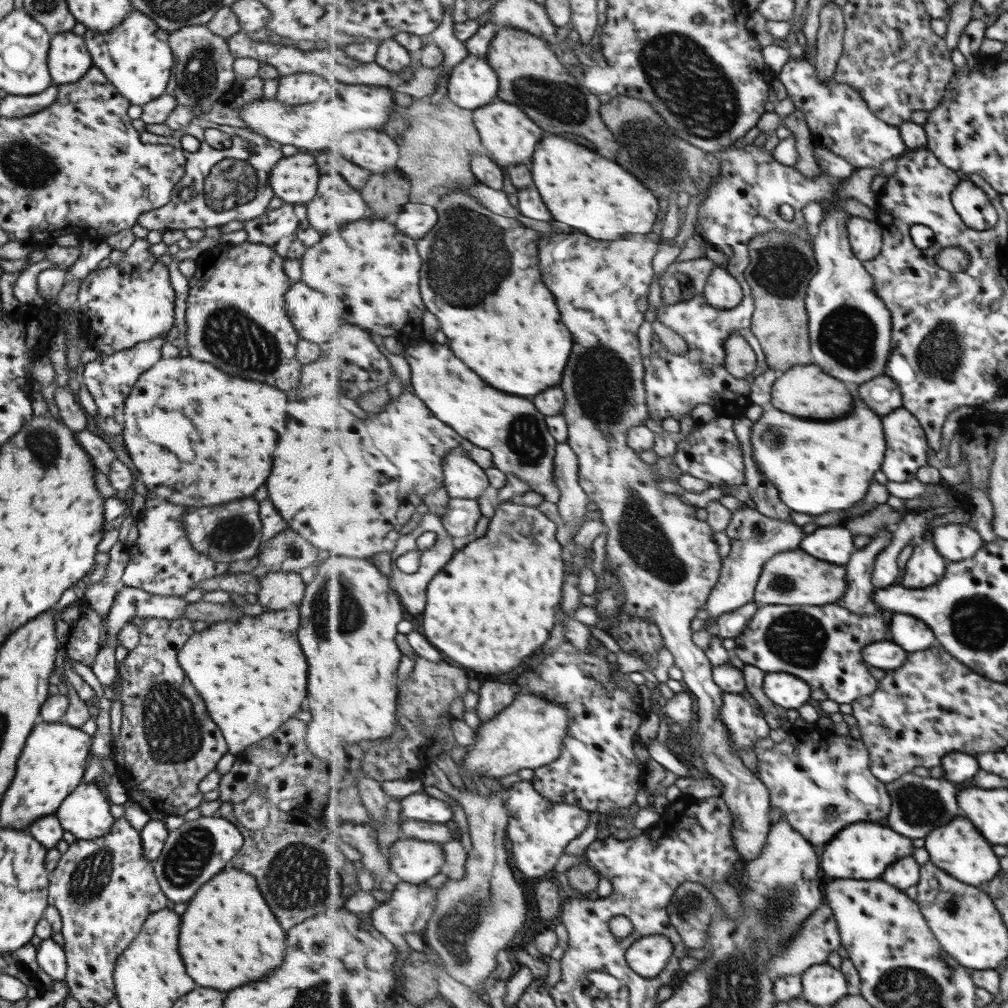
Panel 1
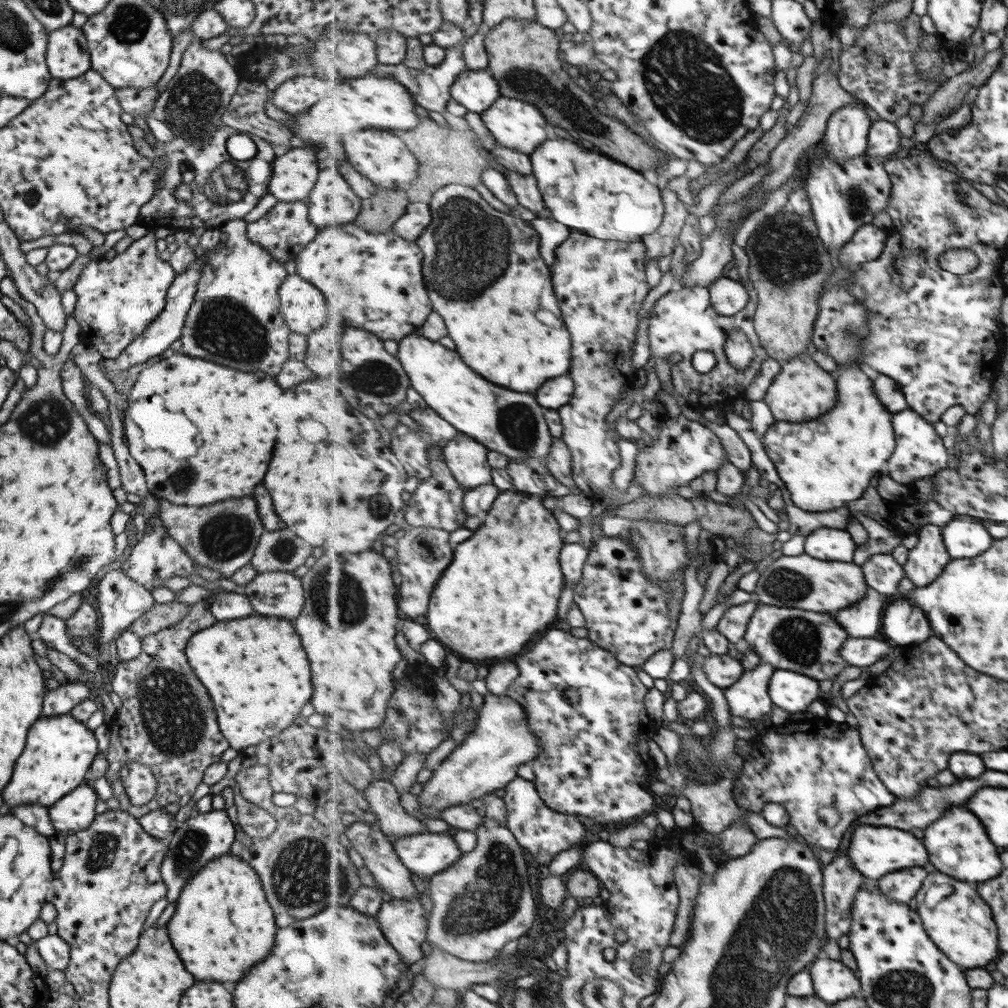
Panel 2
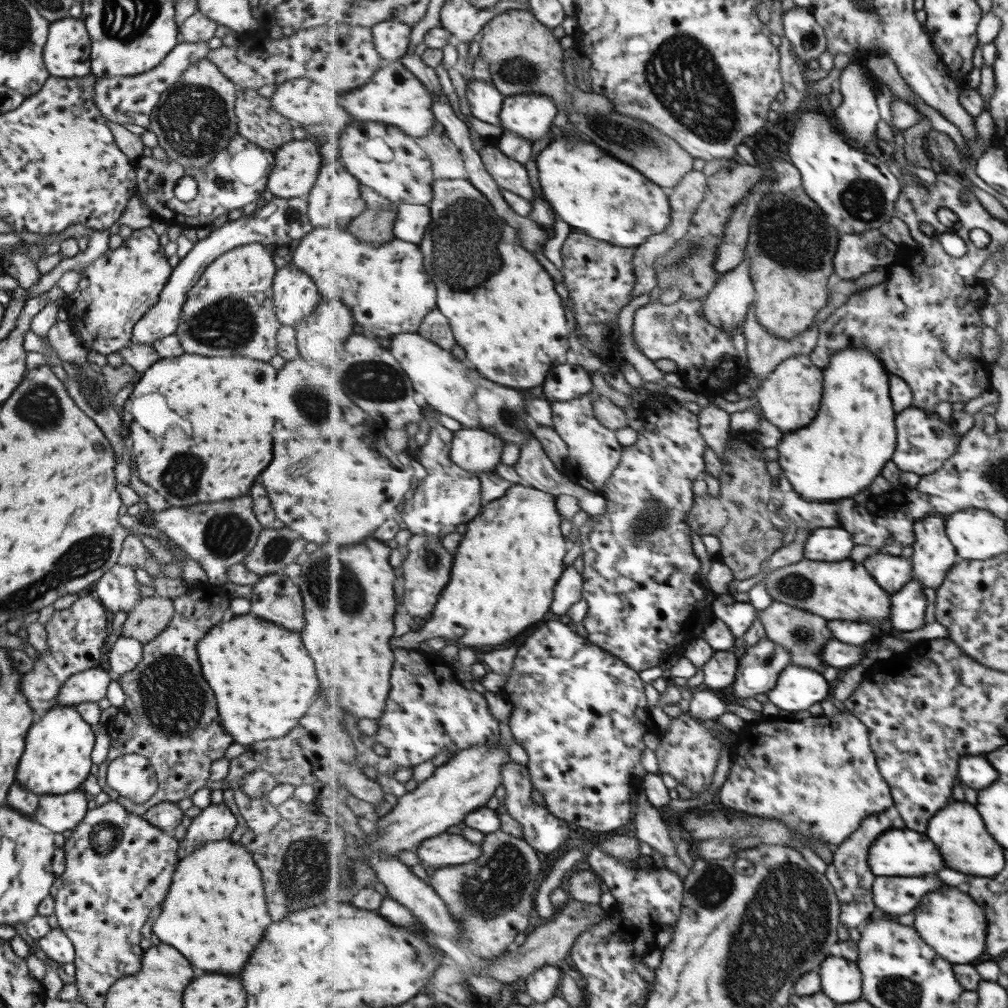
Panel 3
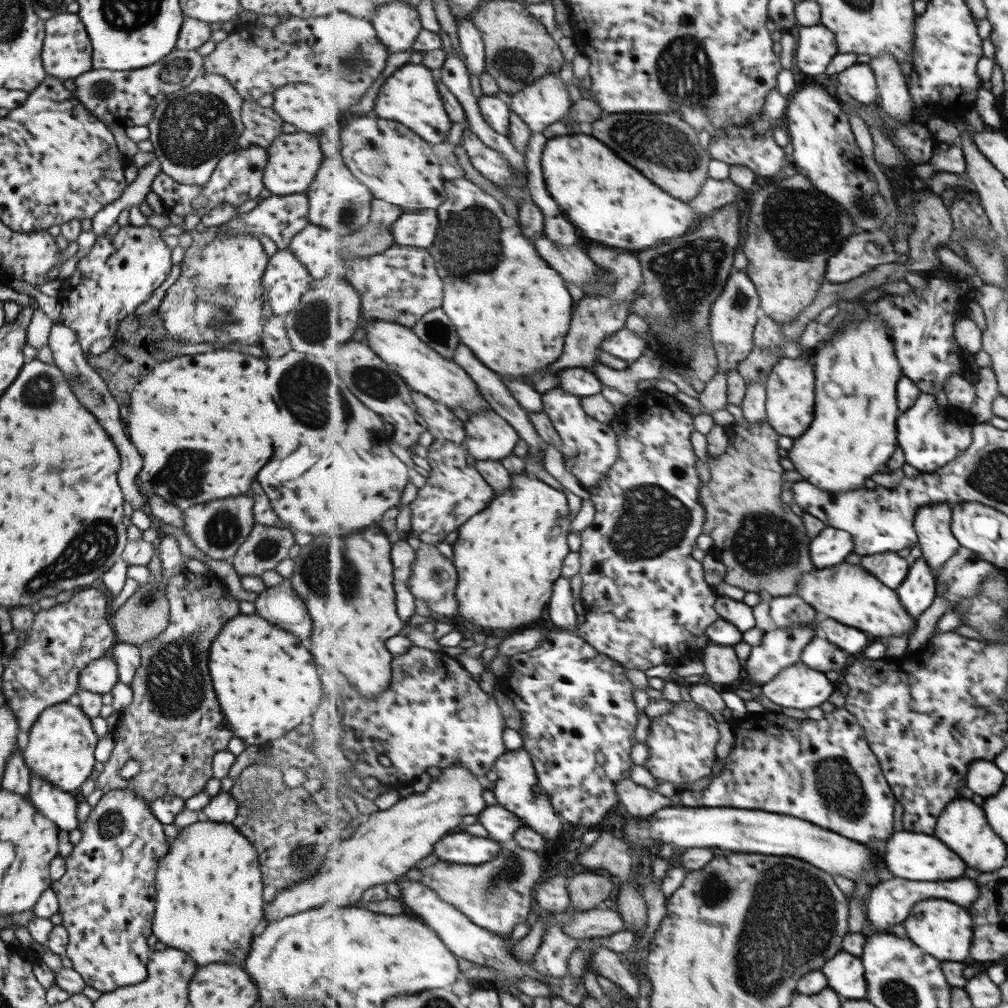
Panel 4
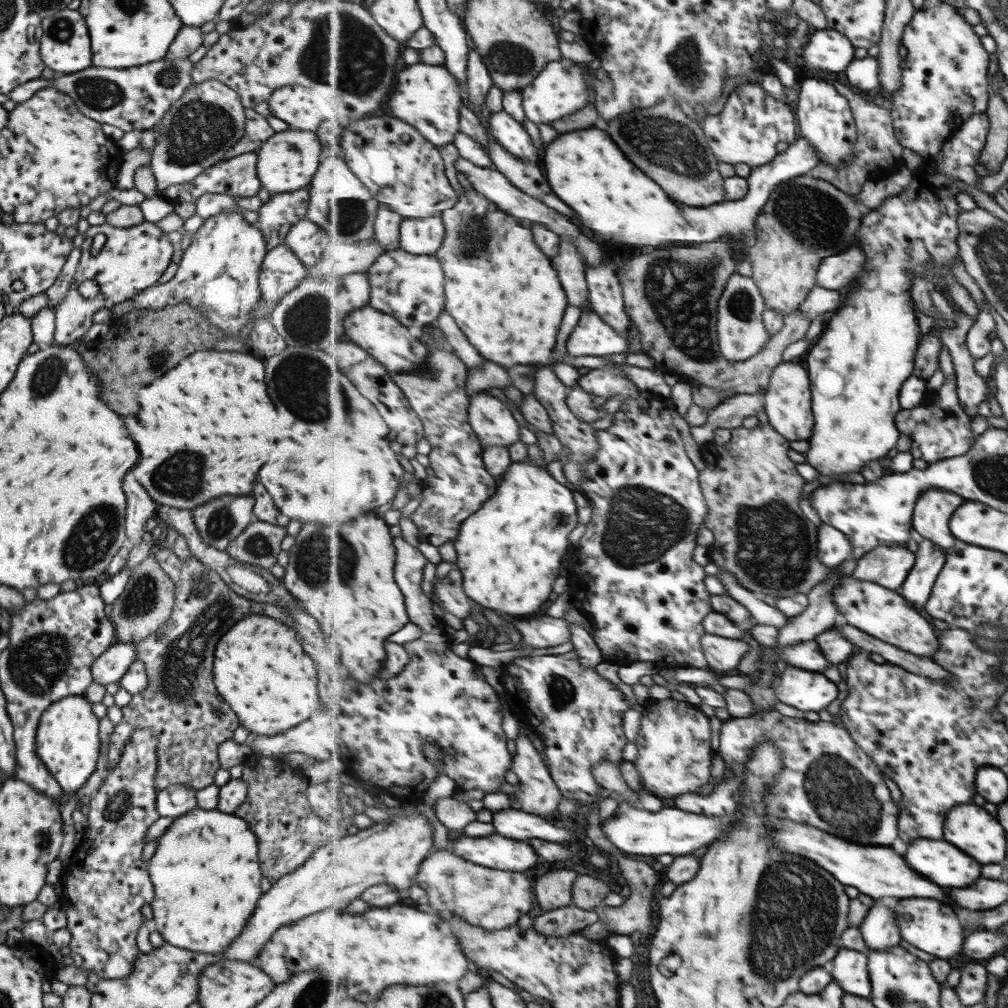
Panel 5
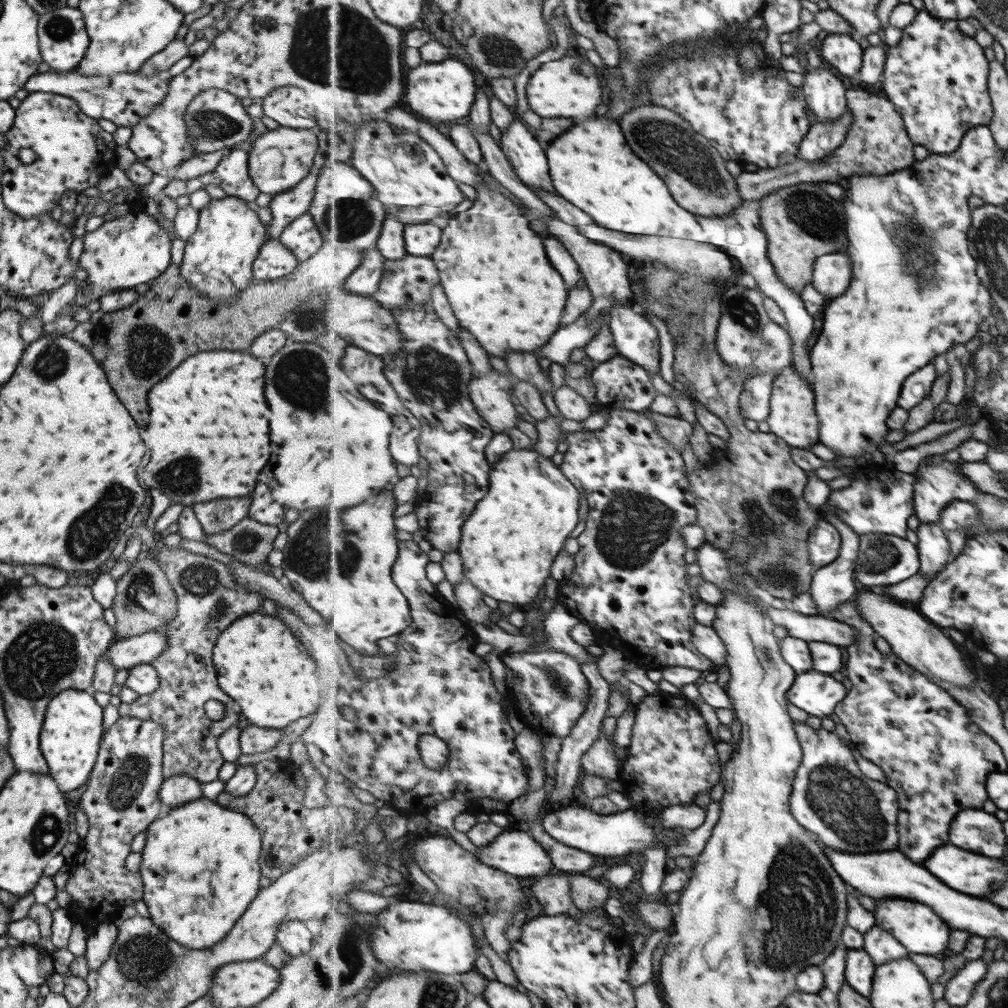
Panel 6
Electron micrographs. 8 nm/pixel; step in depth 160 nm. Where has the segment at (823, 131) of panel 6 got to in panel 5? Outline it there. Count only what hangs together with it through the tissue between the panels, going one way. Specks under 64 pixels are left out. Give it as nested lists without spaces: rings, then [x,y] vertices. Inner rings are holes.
[[[599,128],[575,130],[563,134],[553,144],[546,144],[541,164],[555,194],[567,202],[591,230],[601,234],[603,243],[615,240],[633,247],[666,248],[728,238],[751,249],[759,241],[757,219],[773,191],[782,183],[808,175],[820,162],[819,154],[811,146],[810,140],[799,136],[769,165],[752,169],[747,178],[750,188],[747,196],[705,208],[687,206],[671,198],[653,178],[649,178],[623,154],[623,150],[605,130]]]

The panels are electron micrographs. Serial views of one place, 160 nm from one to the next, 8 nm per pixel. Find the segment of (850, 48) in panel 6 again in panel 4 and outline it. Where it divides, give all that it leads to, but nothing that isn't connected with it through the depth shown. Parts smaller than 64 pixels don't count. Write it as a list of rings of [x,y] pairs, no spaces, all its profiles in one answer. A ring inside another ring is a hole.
[[[820,22],[799,30],[796,65],[803,73],[825,74],[839,53],[836,34]]]

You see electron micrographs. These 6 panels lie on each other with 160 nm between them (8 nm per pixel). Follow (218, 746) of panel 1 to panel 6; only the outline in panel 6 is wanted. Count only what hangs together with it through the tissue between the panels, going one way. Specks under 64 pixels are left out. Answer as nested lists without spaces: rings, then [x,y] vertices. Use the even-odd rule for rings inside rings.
[[[159,544],[155,554],[155,562],[165,573],[176,596],[176,615],[165,625],[165,650],[161,655],[151,660],[150,666],[158,672],[158,689],[149,695],[137,696],[129,704],[121,703],[118,706],[119,717],[135,717],[156,722],[163,731],[162,740],[162,775],[169,778],[184,774],[195,778],[200,784],[218,779],[219,768],[224,765],[222,756],[216,747],[216,738],[230,726],[237,724],[239,715],[238,706],[217,688],[216,672],[212,666],[212,649],[219,634],[236,618],[247,615],[260,607],[263,598],[255,591],[246,591],[234,581],[228,566],[209,557],[201,558],[199,554],[191,553],[179,547],[167,549]],[[207,700],[215,700],[224,706],[224,715],[221,720],[209,720],[203,712],[203,704]]]

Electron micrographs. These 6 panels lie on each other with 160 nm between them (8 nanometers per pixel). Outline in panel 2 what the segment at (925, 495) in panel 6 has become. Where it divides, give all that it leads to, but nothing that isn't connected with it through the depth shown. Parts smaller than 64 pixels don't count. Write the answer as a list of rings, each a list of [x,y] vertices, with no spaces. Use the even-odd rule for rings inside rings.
[[[927,524],[920,528],[918,543],[909,550],[904,569],[916,587],[929,586],[944,573],[952,559],[942,527]]]

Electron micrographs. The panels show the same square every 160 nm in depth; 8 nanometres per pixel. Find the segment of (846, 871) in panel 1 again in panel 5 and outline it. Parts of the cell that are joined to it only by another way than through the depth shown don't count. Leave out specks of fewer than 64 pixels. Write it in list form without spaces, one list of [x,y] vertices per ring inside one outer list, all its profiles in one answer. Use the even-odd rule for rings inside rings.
[[[919,838],[909,846],[905,854],[909,858],[909,866],[913,870],[921,870],[925,878],[933,878],[939,886],[947,888],[967,888],[983,876],[983,864],[969,858],[957,846],[941,840],[927,840]]]

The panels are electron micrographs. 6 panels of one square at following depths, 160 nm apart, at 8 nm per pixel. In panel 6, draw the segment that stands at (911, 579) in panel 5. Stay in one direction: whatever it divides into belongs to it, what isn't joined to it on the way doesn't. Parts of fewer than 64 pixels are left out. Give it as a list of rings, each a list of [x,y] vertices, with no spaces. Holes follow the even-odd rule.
[[[921,522],[916,534],[919,538],[917,546],[922,564],[920,572],[935,578],[952,559],[951,546],[945,538],[946,530],[940,523]]]

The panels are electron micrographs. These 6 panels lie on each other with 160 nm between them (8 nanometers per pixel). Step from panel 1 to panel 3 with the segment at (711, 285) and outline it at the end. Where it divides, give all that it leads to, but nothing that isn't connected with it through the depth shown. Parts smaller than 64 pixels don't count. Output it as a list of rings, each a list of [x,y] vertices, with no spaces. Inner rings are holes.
[[[746,259],[735,270],[720,277],[715,289],[704,302],[704,313],[717,328],[734,330],[747,320],[751,304],[757,299],[751,278],[751,259]]]

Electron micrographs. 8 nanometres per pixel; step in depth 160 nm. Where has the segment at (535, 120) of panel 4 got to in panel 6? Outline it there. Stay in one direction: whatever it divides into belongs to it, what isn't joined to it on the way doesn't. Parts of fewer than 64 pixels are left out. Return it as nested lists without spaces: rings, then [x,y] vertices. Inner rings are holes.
[[[572,52],[565,54],[559,60],[543,64],[532,73],[533,78],[530,77],[527,83],[529,108],[533,108],[544,119],[593,116],[597,106],[603,102],[603,82],[599,78],[599,69]]]

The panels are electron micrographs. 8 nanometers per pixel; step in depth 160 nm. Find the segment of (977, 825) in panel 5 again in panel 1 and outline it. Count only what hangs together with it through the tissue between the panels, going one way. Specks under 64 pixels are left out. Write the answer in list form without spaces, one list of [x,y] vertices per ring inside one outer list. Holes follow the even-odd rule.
[[[955,818],[953,822],[949,822],[949,826],[945,824],[939,830],[933,830],[933,834],[927,836],[927,850],[931,854],[931,860],[937,866],[941,866],[947,874],[953,874],[957,880],[969,882],[973,886],[981,886],[989,882],[1000,870],[997,856],[993,854],[993,846],[973,826],[969,818]]]

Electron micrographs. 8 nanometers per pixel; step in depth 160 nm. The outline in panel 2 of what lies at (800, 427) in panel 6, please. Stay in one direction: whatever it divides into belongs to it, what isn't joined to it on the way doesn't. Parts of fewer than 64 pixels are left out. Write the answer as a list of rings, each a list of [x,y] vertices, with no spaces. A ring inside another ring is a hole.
[[[805,351],[783,363],[781,372],[775,377],[764,401],[771,407],[779,422],[809,422],[829,412],[837,404],[837,380],[833,378],[833,374],[836,373],[819,366],[814,357]]]

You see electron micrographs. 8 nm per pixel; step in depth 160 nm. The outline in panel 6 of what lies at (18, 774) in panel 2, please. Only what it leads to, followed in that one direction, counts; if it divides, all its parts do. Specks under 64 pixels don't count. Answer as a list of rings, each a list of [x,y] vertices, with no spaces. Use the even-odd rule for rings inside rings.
[[[63,690],[57,694],[46,706],[43,722],[39,731],[38,745],[42,758],[47,764],[48,775],[56,782],[62,793],[79,788],[88,780],[89,773],[96,760],[99,741],[104,726],[101,725],[101,706],[98,706],[90,691]]]

